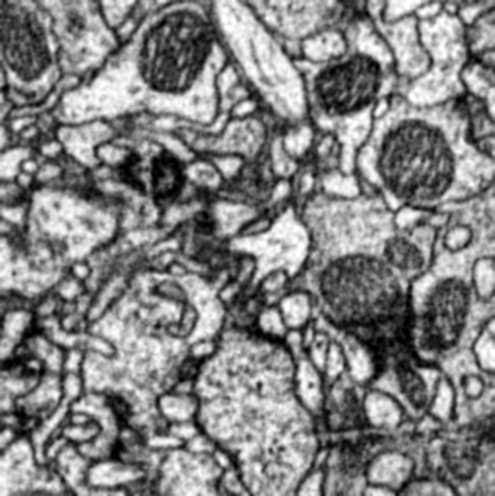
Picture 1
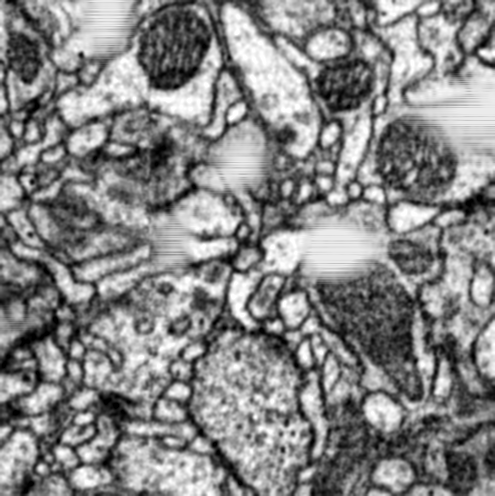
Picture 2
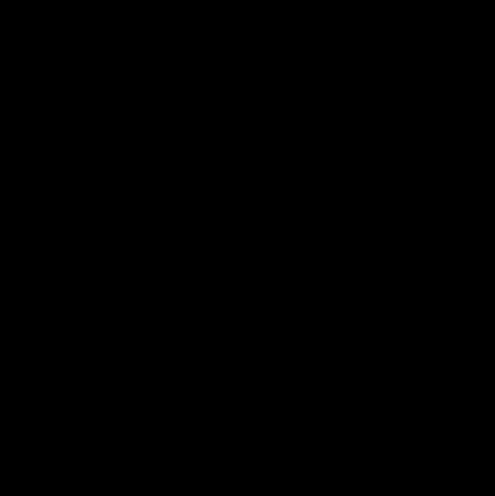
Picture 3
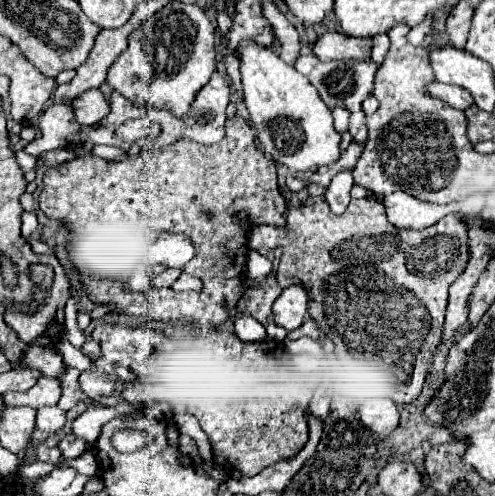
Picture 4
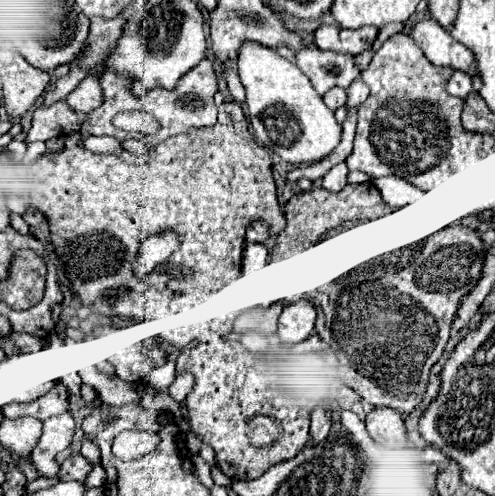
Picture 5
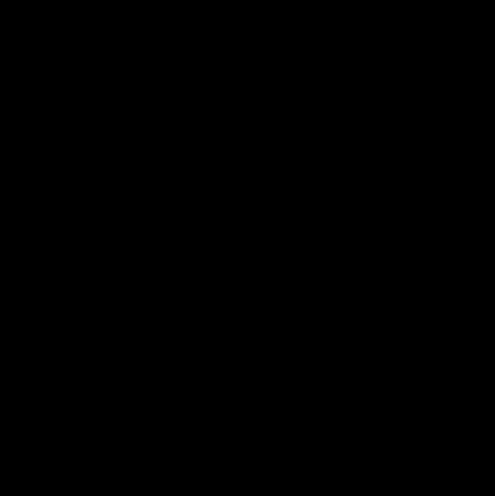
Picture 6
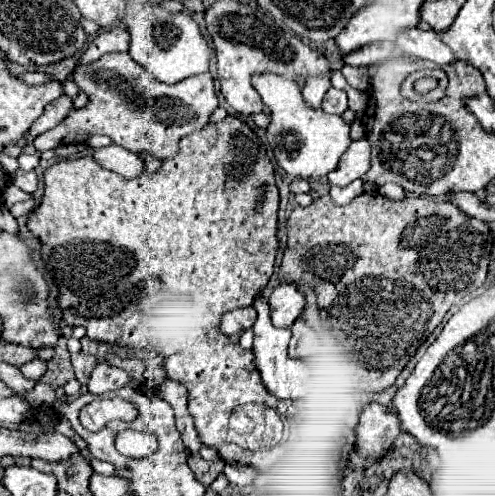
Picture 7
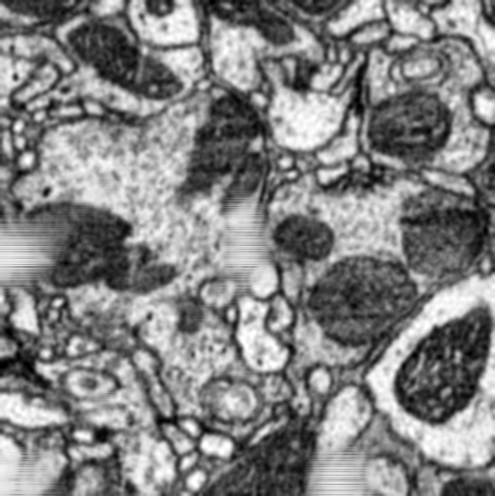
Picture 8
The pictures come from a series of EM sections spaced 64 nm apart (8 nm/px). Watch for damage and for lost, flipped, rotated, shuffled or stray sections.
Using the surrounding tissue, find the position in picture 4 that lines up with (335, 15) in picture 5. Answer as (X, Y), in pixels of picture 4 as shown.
(341, 27)

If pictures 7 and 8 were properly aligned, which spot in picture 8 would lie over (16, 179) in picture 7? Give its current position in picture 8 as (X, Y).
(5, 142)

